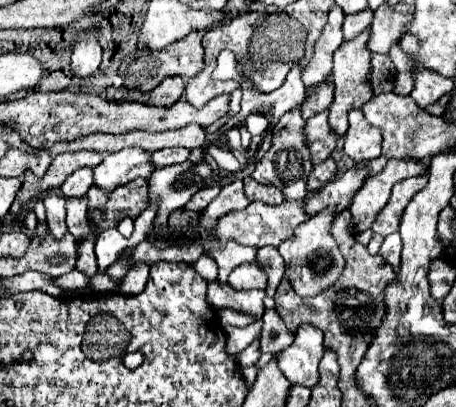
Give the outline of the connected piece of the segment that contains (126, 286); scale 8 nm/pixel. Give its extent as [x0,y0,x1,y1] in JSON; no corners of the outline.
[122,264,150,296]

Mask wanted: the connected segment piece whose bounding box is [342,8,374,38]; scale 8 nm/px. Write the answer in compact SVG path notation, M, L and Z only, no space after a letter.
M366 8L366 10L362 10L362 12L356 12L356 14L350 14L350 16L344 20L344 26L342 26L344 38L354 36L356 30L368 28L370 22L372 22L372 14L374 14L374 12L372 12L370 8Z

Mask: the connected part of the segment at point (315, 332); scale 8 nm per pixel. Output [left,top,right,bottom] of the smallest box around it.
[278,324,324,388]

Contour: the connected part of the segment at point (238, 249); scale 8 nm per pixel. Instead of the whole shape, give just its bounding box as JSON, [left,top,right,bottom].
[204,238,258,282]

